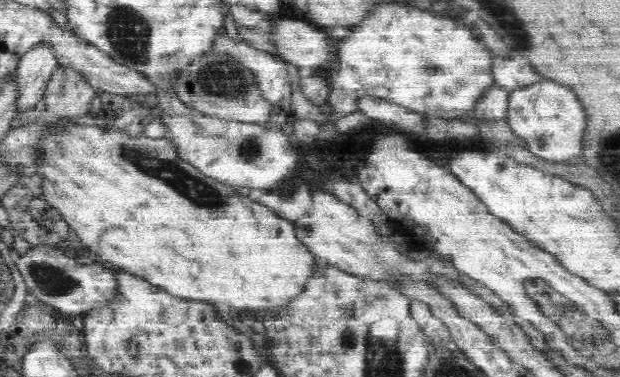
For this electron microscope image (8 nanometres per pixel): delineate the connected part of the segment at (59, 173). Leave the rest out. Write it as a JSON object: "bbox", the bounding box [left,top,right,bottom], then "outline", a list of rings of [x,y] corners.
{"bbox":[39,125,325,324],"outline":[[[95,125],[88,127],[74,126],[63,138],[48,138],[44,142],[44,147],[46,147],[47,159],[45,159],[45,165],[43,165],[39,174],[46,179],[42,186],[45,196],[47,196],[49,204],[57,207],[68,225],[71,225],[75,229],[75,233],[83,239],[82,243],[91,249],[92,255],[99,249],[101,259],[115,261],[115,265],[119,265],[127,273],[143,277],[143,279],[147,279],[153,285],[159,285],[179,299],[201,301],[214,306],[225,305],[225,307],[237,311],[236,318],[251,317],[251,319],[258,319],[269,324],[270,321],[277,319],[289,319],[289,317],[283,317],[287,307],[307,291],[307,283],[315,275],[321,277],[325,273],[325,270],[321,268],[325,265],[321,265],[318,255],[309,249],[301,238],[297,237],[297,223],[295,221],[284,219],[275,209],[267,207],[259,199],[255,201],[248,195],[239,195],[238,187],[202,173],[189,160],[179,156],[177,145],[171,137],[165,136],[161,139],[137,138],[125,136],[113,129],[103,131]]]}

